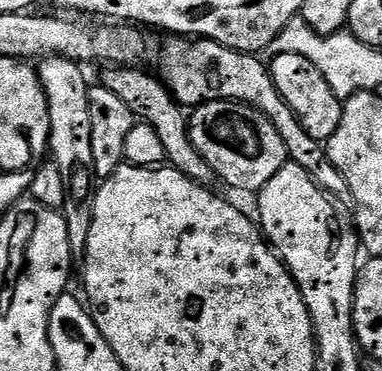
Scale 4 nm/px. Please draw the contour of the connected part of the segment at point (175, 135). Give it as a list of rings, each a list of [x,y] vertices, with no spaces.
[[[110,66],[107,69],[101,83],[108,90],[112,90],[116,98],[121,98],[128,106],[128,110],[132,110],[132,114],[141,123],[152,126],[152,130],[156,130],[164,146],[167,161],[179,172],[183,172],[189,180],[194,180],[197,184],[213,185],[216,180],[215,174],[208,166],[208,162],[204,162],[204,158],[200,158],[200,154],[192,146],[187,113],[182,105],[174,100],[169,87],[157,75],[154,77],[141,72],[141,67],[138,66]]]

